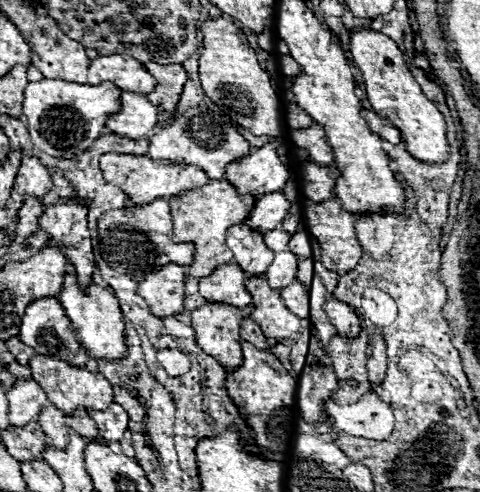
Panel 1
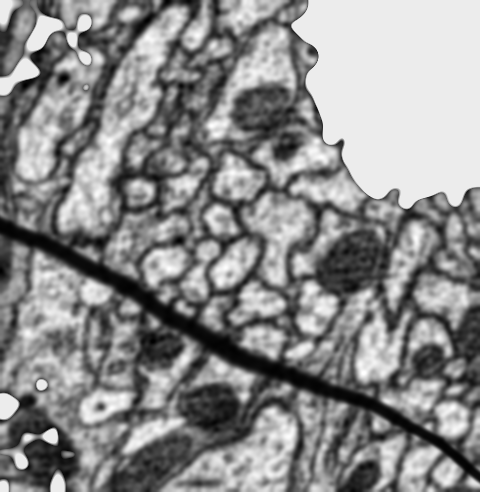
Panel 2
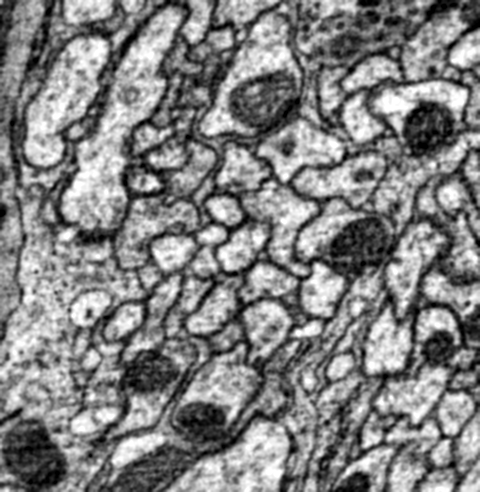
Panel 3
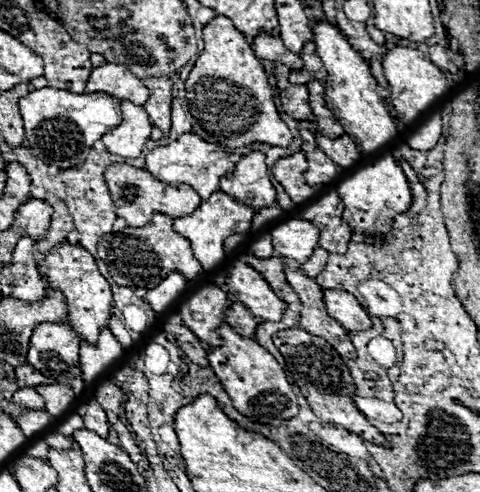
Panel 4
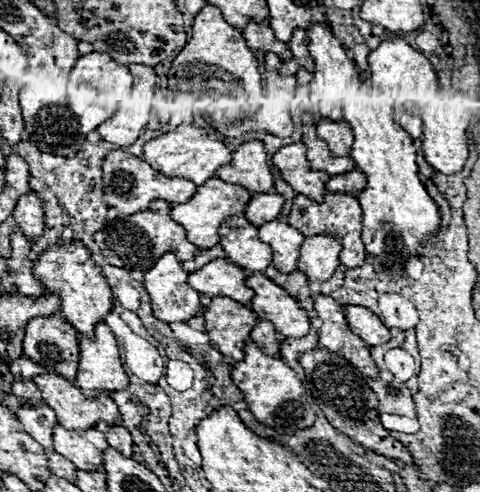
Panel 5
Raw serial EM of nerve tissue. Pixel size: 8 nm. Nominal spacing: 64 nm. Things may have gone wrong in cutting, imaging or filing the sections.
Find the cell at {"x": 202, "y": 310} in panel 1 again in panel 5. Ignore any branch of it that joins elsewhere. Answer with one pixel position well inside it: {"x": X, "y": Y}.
{"x": 228, "y": 322}

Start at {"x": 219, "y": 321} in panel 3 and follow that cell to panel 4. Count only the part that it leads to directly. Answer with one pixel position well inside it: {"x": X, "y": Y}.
{"x": 246, "y": 286}

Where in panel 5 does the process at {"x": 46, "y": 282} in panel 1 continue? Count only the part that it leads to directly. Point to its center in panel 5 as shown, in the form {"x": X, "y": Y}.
{"x": 5, "y": 327}

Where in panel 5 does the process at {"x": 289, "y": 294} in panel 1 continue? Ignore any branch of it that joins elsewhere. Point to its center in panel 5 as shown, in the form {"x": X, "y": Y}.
{"x": 297, "y": 284}

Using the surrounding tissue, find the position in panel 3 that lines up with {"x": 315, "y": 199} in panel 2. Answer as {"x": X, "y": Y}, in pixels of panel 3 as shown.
{"x": 320, "y": 190}

